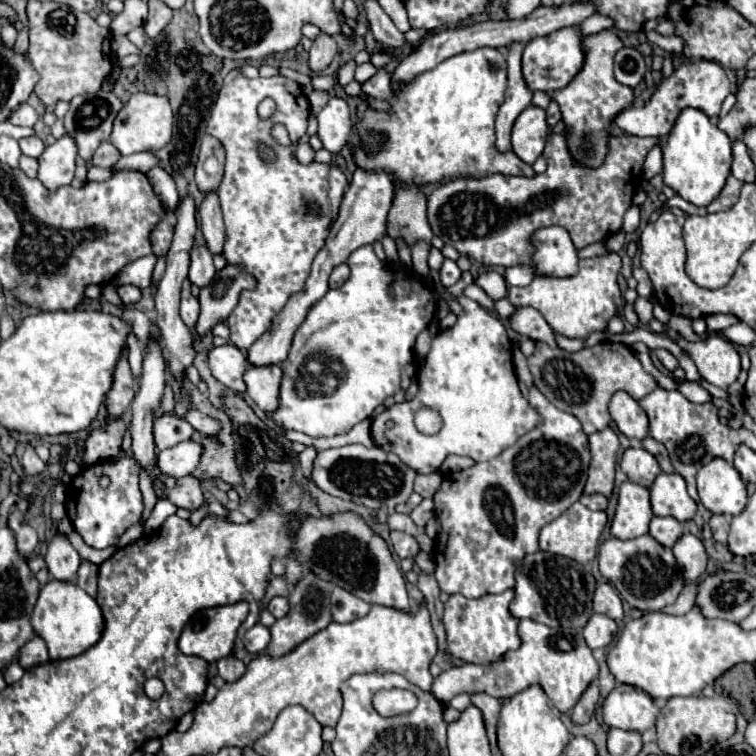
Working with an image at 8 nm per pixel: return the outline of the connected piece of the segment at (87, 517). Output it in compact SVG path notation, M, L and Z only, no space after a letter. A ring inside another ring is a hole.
M123 451L119 457L95 463L81 469L73 481L67 485L67 517L71 519L75 531L83 537L89 547L105 549L117 545L119 537L135 523L139 523L143 513L143 497L139 491L139 465L135 459L127 459ZM109 477L109 485L101 487L99 479Z

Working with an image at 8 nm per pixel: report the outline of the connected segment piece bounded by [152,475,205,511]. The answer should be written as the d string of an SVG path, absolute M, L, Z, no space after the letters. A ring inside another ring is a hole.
M191 475L189 477L183 477L183 479L177 479L177 487L172 489L164 487L165 484L159 479L152 485L157 497L169 499L177 507L195 511L195 509L199 509L205 503L203 493L201 493L201 487L199 487L199 481L195 477L191 477Z

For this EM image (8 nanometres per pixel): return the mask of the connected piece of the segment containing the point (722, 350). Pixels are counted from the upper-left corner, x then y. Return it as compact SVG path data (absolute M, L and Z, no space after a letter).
M711 333L703 341L691 343L677 335L675 343L695 361L701 377L711 385L727 389L733 381L737 381L741 371L739 353L725 337Z

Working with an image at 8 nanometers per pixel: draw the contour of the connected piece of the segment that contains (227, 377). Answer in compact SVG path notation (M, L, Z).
M233 343L213 347L209 351L209 369L217 381L225 383L233 391L243 393L247 389L243 381L243 373L247 369L247 357Z

